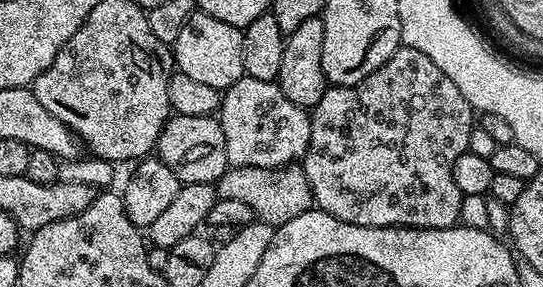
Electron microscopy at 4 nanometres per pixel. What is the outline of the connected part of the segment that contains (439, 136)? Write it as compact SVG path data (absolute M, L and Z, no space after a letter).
M400 47L361 83L328 87L309 116L309 147L301 164L309 179L311 200L323 212L345 223L378 229L448 229L460 224L464 196L453 179L453 163L468 152L473 110L453 79L429 55Z

